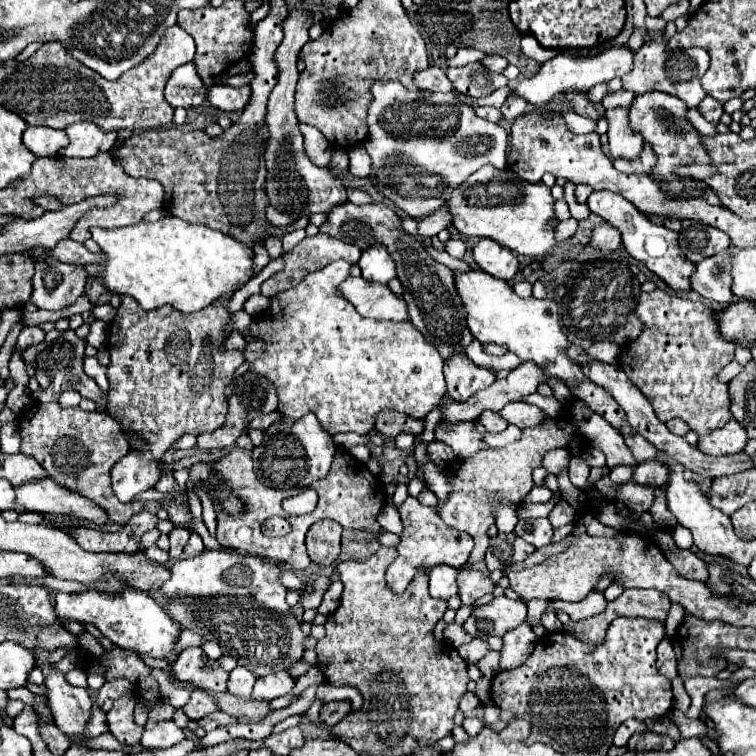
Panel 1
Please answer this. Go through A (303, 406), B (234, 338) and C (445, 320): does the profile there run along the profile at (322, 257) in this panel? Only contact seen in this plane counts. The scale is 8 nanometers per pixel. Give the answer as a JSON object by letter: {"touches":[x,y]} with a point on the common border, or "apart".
{"A":{"touches":[311,272]},"B":"apart","C":{"touches":[341,239]}}

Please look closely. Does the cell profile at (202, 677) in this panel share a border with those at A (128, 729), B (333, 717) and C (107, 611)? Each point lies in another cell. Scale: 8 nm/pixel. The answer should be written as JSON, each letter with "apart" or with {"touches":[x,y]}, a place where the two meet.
{"A":"apart","B":"apart","C":{"touches":[176,659]}}

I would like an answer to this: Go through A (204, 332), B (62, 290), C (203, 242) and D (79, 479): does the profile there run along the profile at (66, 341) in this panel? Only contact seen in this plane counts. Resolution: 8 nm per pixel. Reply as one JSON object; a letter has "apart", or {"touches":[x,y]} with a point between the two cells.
{"A":{"touches":[107,402]},"B":"apart","C":"apart","D":{"touches":[44,402]}}

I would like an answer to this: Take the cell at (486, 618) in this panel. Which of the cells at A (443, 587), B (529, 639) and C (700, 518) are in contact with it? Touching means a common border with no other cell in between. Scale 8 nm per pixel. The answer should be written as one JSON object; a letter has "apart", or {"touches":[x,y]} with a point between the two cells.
{"A":"apart","B":{"touches":[514,628]},"C":"apart"}

